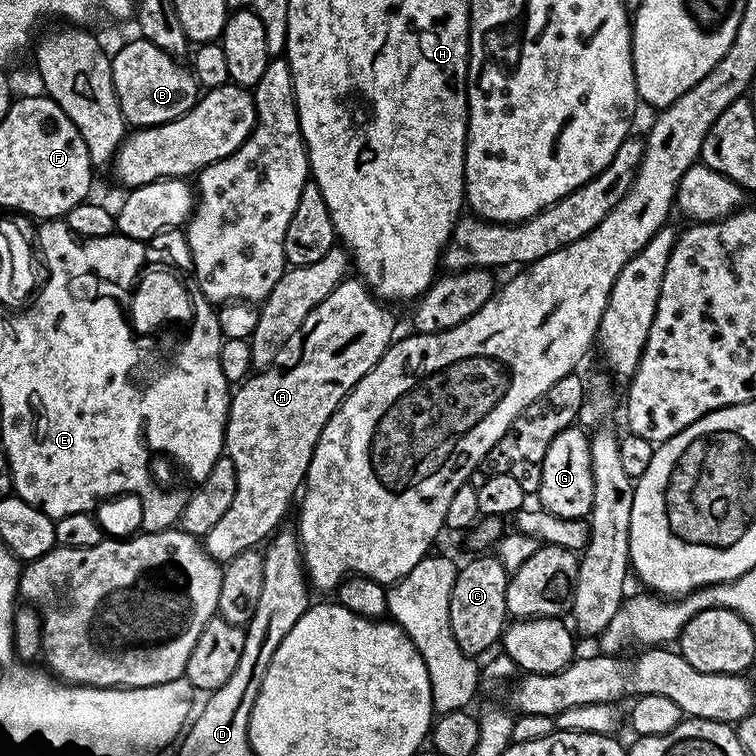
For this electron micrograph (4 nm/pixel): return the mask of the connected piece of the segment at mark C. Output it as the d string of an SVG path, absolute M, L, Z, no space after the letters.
M476 554L469 564L459 565L449 594L450 627L458 646L468 656L480 658L487 648L497 647L509 623L506 586L510 572L495 554Z

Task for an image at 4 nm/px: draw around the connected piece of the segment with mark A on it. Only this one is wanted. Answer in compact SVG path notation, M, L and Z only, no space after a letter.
M346 278L334 291L326 294L326 298L322 298L322 302L318 302L310 314L306 314L306 322L302 322L302 326L298 326L298 330L294 330L287 340L286 346L278 350L278 358L274 358L271 366L249 375L231 393L224 431L224 451L234 462L236 489L234 502L230 502L226 514L222 514L222 518L218 518L218 522L214 522L214 526L210 526L202 538L204 550L209 556L218 562L233 560L238 554L263 545L285 523L284 515L291 504L293 507L294 497L301 491L304 478L308 475L310 458L326 422L359 380L379 362L389 344L393 343L392 331L396 324L388 308L391 307L385 306L372 295L363 280Z

